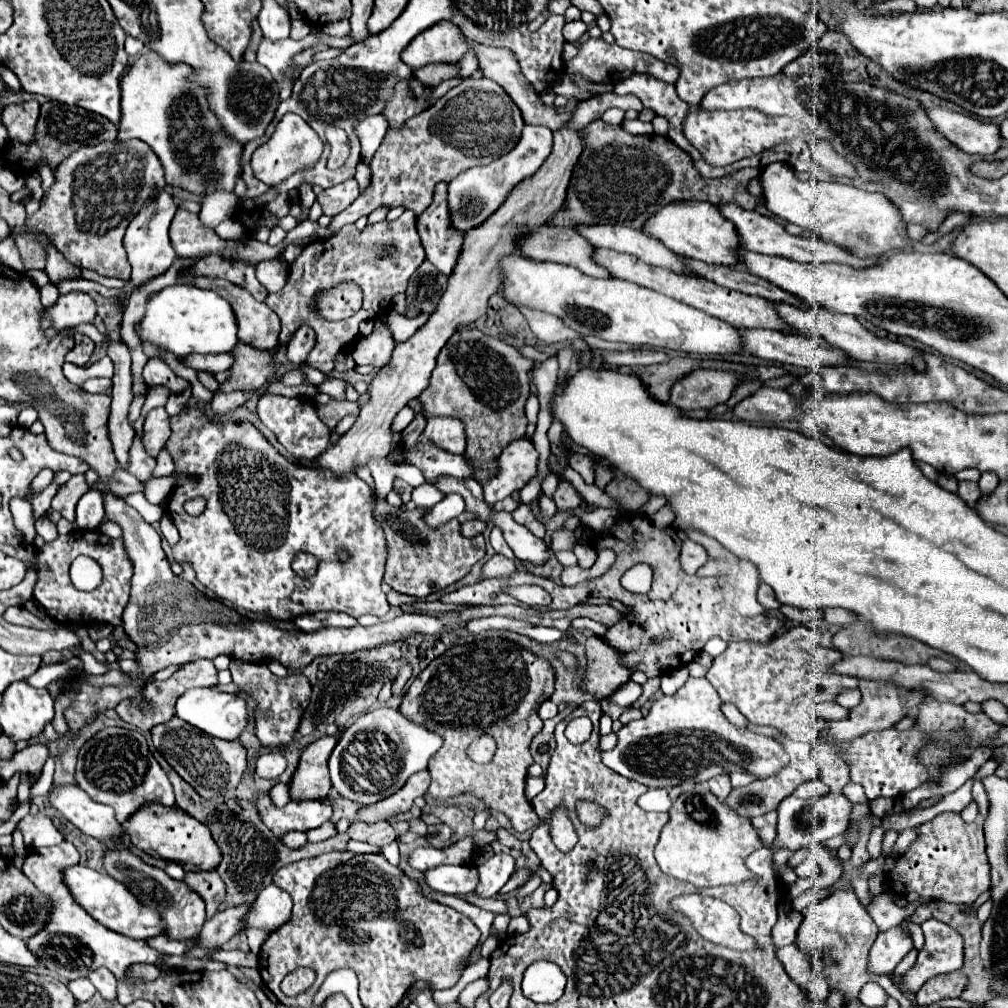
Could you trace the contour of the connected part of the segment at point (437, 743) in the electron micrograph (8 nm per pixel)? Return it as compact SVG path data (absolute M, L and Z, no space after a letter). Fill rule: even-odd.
M381 707L381 709L369 711L343 731L337 747L333 749L333 755L329 757L331 783L339 795L351 801L357 801L363 805L383 801L385 797L399 791L413 773L427 769L429 759L441 749L441 745L443 745L443 739L437 733L429 731L419 723L405 719L399 713L399 709ZM347 753L351 757L357 757L363 769L375 781L363 781L363 775L355 775L355 769L351 769L351 765L345 759Z

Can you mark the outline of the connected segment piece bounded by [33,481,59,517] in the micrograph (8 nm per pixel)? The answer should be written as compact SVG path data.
M51 481L41 493L37 493L37 499L33 499L33 507L35 507L37 517L41 517L41 515L47 513L47 509L51 507L51 499L53 499L53 495L57 491L59 491L59 485L55 481Z

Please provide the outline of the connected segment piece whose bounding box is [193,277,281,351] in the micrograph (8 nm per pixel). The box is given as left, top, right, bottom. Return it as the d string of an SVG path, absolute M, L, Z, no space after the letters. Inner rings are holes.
M193 279L193 285L201 289L213 289L227 299L237 315L239 339L243 345L251 345L261 351L273 351L279 345L281 323L279 317L265 305L253 299L253 295L225 279Z

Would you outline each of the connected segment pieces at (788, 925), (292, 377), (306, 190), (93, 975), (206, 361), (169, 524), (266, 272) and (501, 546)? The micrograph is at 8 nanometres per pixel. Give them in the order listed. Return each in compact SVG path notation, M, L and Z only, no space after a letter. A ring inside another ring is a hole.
M789 911L787 917L779 919L777 925L773 927L773 941L777 947L783 947L783 945L789 945L795 941L797 937L797 929L801 925L801 919L803 915L797 913L797 911Z
M293 369L283 374L279 380L289 386L305 383L305 377L300 369Z
M301 183L301 187L299 187L299 199L301 199L301 207L305 207L305 209L309 209L315 203L315 193L313 193L309 183Z
M99 967L97 971L89 973L89 981L97 987L97 991L103 995L103 999L107 1001L115 1001L115 989L117 989L117 979L115 975L107 969L107 967Z
M195 353L195 355L187 355L185 363L197 371L219 373L219 371L227 371L227 367L235 363L235 359L231 353L223 353L223 355L197 355Z
M165 513L160 521L160 529L163 536L166 538L170 545L174 545L179 541L179 533L173 521L167 513Z
M277 259L273 261L261 261L257 265L257 279L269 289L269 291L279 291L285 287L287 275L285 275L285 265L279 265Z
M493 527L493 529L491 529L491 545L493 545L493 549L495 549L499 555L505 555L505 557L509 557L509 559L515 559L513 551L511 551L511 547L505 543L499 527Z

